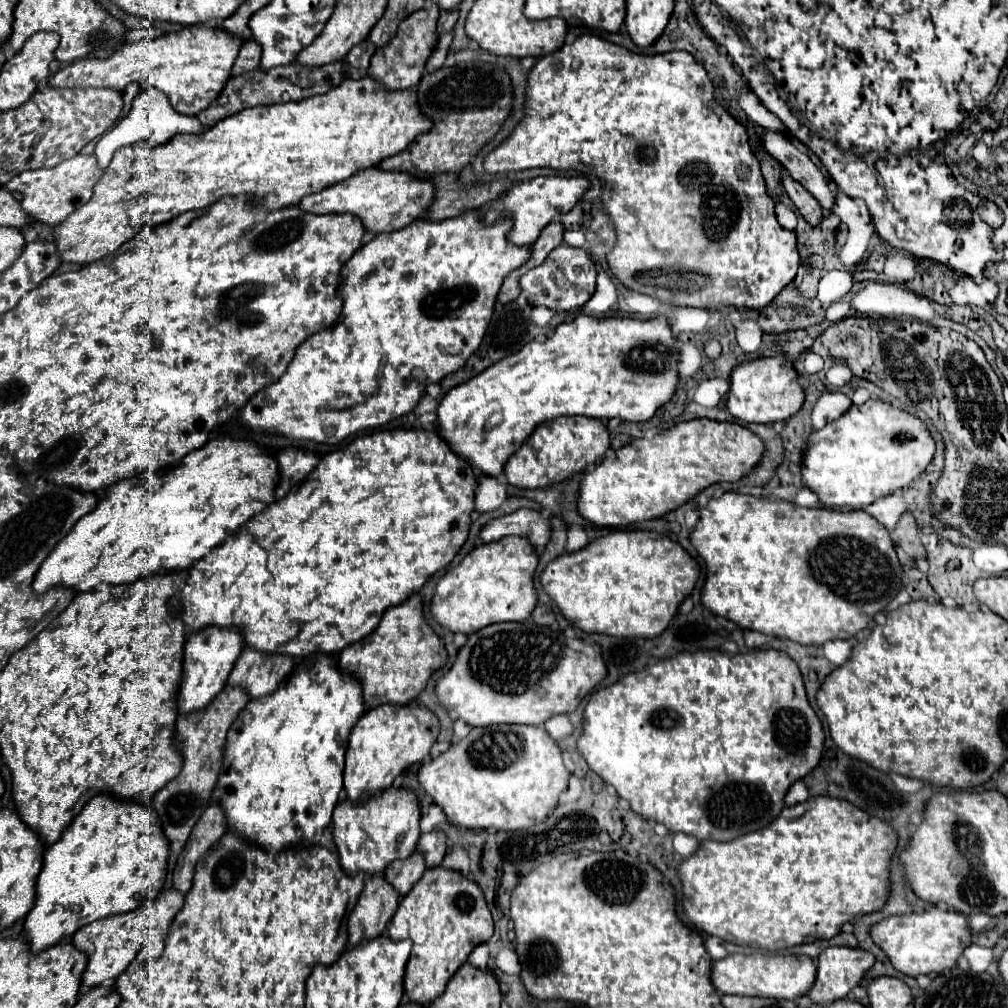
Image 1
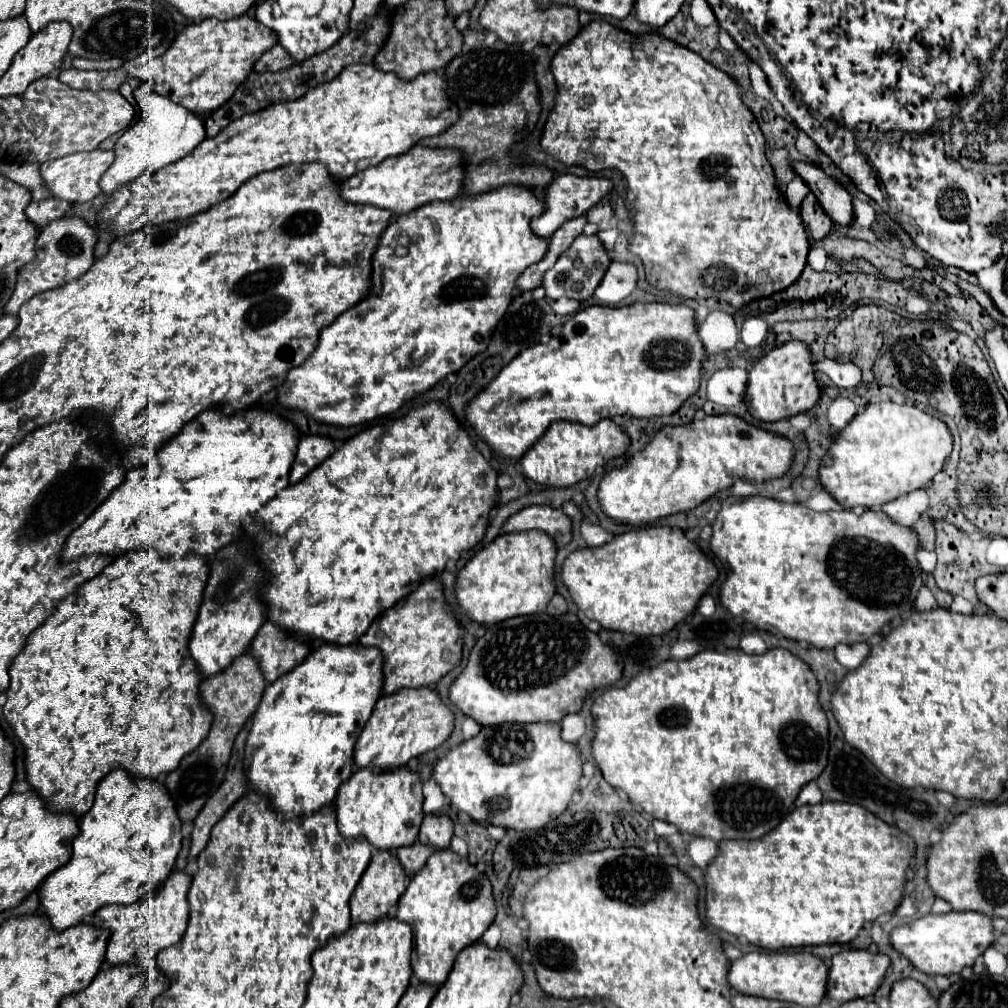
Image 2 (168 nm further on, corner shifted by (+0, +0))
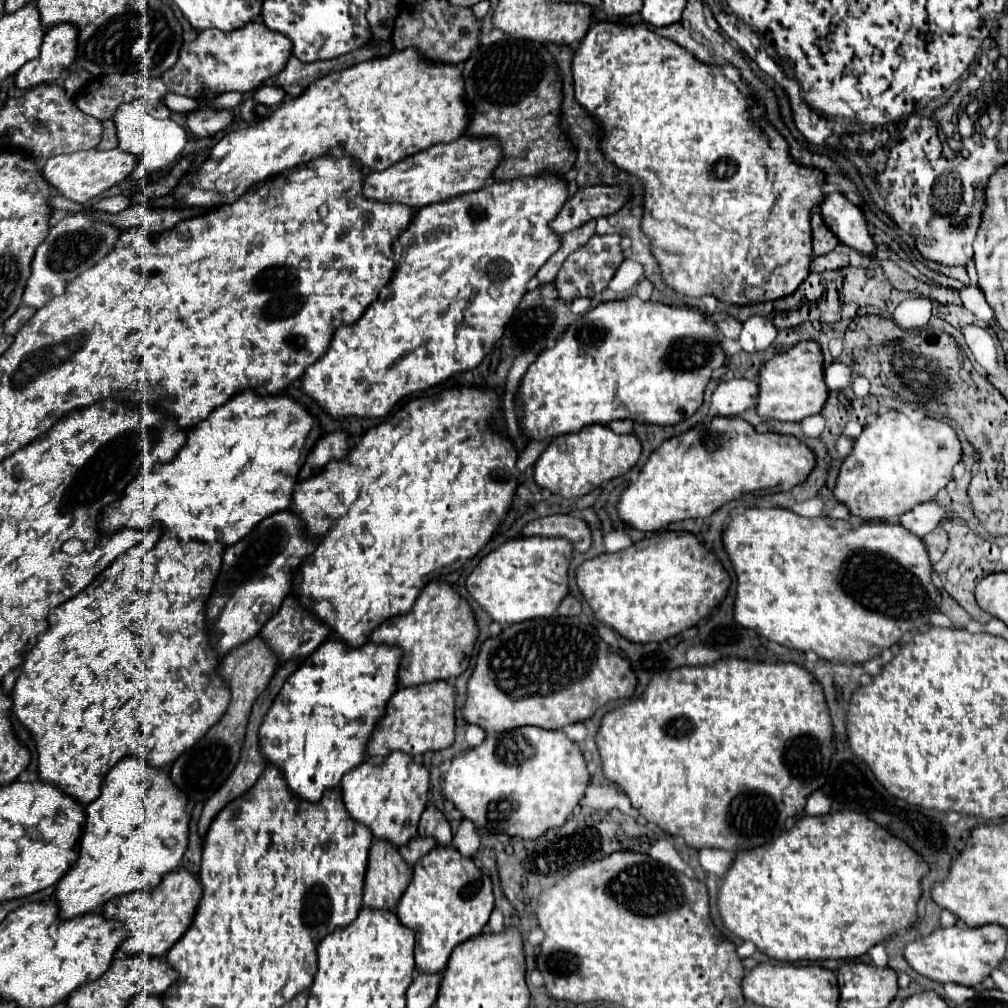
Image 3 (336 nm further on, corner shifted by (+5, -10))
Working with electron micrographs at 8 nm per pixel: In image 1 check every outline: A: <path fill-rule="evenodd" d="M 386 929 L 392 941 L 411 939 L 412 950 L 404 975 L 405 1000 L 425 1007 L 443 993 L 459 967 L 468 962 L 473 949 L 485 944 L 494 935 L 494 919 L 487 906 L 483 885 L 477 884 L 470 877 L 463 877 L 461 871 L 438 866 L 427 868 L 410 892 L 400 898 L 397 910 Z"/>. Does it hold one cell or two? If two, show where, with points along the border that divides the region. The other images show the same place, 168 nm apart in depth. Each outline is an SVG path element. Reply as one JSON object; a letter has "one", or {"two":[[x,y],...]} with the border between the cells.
{"A":"one"}

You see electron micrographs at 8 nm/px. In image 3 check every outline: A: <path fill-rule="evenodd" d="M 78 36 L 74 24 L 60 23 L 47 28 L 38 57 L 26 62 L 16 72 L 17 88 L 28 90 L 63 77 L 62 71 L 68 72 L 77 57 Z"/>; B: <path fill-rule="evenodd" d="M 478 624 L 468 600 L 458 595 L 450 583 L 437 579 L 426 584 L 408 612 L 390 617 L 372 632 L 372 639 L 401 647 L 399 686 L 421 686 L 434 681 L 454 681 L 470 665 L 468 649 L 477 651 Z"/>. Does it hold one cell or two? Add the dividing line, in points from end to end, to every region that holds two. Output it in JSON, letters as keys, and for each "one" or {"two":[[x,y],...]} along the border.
{"A":"one","B":"one"}

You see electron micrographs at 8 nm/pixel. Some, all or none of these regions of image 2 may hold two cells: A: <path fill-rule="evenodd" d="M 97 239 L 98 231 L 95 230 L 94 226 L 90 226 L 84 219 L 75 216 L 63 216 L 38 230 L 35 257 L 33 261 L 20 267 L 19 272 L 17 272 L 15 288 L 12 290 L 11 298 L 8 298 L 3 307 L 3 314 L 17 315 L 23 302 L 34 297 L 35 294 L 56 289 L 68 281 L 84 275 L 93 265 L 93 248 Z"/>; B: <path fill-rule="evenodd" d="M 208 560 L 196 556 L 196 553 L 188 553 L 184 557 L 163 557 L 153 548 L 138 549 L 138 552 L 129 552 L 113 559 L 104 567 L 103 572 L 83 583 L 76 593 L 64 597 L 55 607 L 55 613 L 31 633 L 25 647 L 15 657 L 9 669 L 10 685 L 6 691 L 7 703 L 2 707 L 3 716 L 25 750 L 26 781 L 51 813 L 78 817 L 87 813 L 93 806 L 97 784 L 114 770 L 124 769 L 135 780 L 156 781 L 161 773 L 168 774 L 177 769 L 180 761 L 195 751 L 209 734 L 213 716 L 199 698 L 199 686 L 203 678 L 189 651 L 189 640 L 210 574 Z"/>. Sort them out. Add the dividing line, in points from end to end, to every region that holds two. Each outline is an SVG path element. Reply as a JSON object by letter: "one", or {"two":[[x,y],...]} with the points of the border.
{"A":"one","B":"one"}

